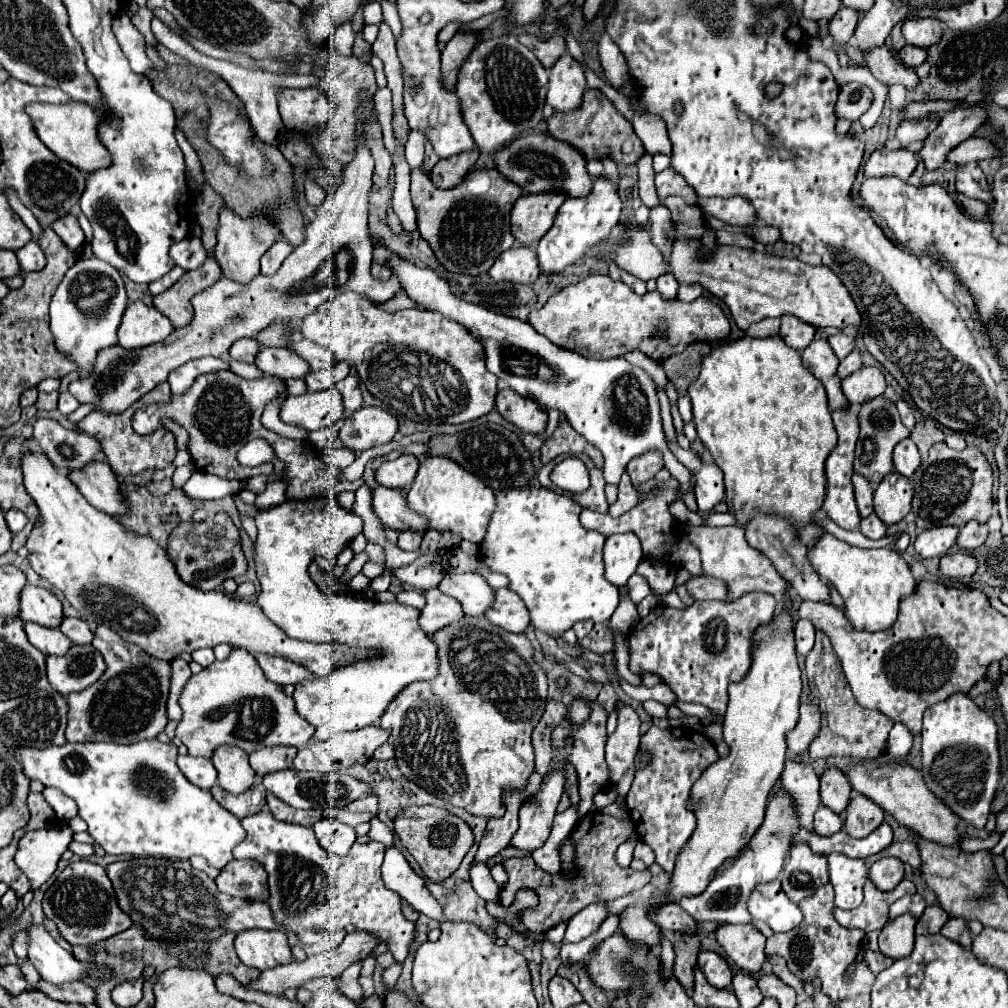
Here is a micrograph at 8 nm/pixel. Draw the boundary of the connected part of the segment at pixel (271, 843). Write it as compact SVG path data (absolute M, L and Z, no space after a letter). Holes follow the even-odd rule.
M262 810L258 814L242 818L242 826L246 830L246 838L240 846L234 850L234 858L250 858L264 866L268 872L268 886L270 886L270 908L276 912L276 922L280 922L284 928L290 928L298 934L302 944L316 944L322 942L328 934L334 934L336 930L344 930L346 926L356 926L358 930L374 934L382 944L388 946L388 950L394 954L398 962L404 962L408 956L408 950L416 938L416 926L404 918L400 910L400 896L392 890L388 890L380 878L380 866L384 860L384 846L378 842L356 842L350 850L350 854L344 858L344 864L322 864L324 850L316 840L316 834L312 828L280 822L272 816L270 810ZM320 886L324 888L326 904L320 904ZM332 896L334 904L328 904L328 898Z

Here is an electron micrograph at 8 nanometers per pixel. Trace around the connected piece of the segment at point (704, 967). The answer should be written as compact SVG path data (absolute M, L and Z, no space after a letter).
M702 950L698 954L698 968L704 972L706 980L716 988L728 988L732 984L732 970L728 962L716 952Z

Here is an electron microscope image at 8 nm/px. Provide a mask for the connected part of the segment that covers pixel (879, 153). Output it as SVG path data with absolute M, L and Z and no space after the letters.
M878 148L864 164L864 178L896 176L896 178L906 182L908 176L916 170L916 164L918 164L918 158L910 150Z

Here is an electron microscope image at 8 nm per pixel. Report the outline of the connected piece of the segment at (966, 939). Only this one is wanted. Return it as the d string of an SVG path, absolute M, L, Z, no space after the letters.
M950 918L946 922L946 926L940 930L940 934L944 934L946 938L950 938L954 942L960 942L964 948L970 948L972 946L970 928L968 928L966 920L962 920L962 918Z

